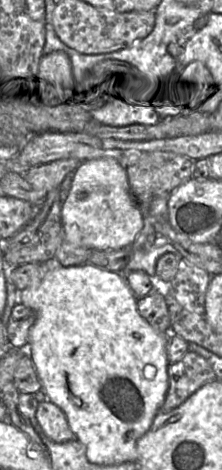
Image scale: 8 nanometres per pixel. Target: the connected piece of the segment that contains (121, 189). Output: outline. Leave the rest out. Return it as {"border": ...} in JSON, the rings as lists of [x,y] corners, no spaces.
{"border":[[[112,158],[81,162],[61,210],[62,239],[92,251],[132,246],[144,227],[142,212],[130,191],[126,170]]]}

